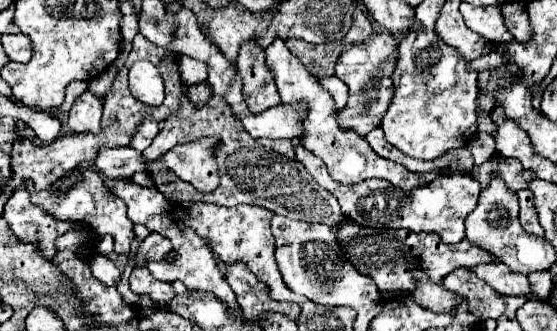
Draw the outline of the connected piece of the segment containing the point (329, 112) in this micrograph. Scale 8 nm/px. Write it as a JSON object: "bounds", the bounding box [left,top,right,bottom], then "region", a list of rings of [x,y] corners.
{"bounds":[265,38,425,194],"region":[[[275,38],[269,44],[269,48],[265,50],[265,64],[275,76],[275,84],[277,84],[281,102],[283,104],[305,104],[307,116],[303,118],[303,136],[299,138],[299,144],[303,144],[303,148],[307,148],[311,154],[315,154],[317,158],[321,158],[325,162],[333,180],[337,180],[341,184],[357,184],[365,178],[385,178],[393,186],[403,188],[407,194],[413,188],[425,184],[423,180],[419,180],[417,174],[411,174],[405,166],[395,164],[391,160],[383,160],[377,152],[373,152],[373,148],[367,144],[367,140],[363,136],[359,136],[357,132],[339,128],[339,122],[335,120],[335,112],[337,112],[335,100],[331,100],[331,94],[325,92],[321,88],[321,84],[305,70],[305,66],[289,52],[289,48],[285,46],[283,40]]]}

